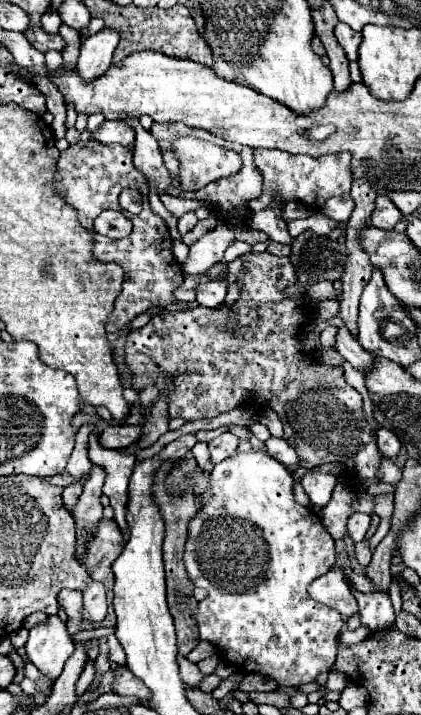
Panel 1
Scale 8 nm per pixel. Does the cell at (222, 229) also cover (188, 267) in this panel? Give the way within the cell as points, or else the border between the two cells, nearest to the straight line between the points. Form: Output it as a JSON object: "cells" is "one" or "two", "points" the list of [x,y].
{"cells":"one","points":[[206,250]]}

